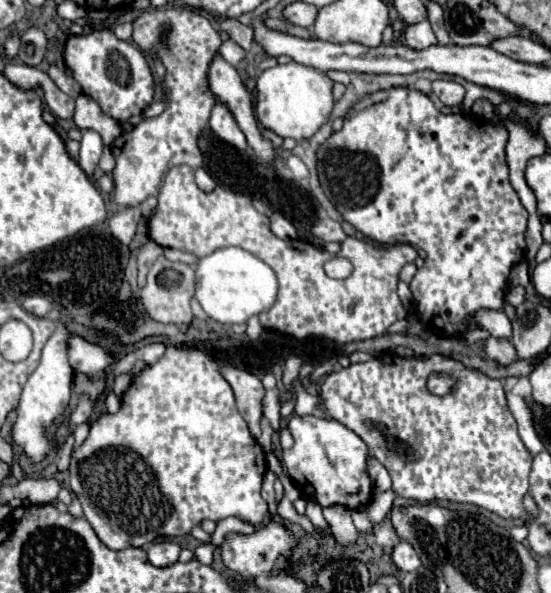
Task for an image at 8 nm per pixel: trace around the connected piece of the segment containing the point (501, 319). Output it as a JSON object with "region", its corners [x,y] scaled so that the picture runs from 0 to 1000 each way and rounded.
{"region":[[[871,523],[857,530],[857,546],[875,550],[889,560],[897,570],[926,570],[929,567],[929,546],[922,533],[911,523]]]}

